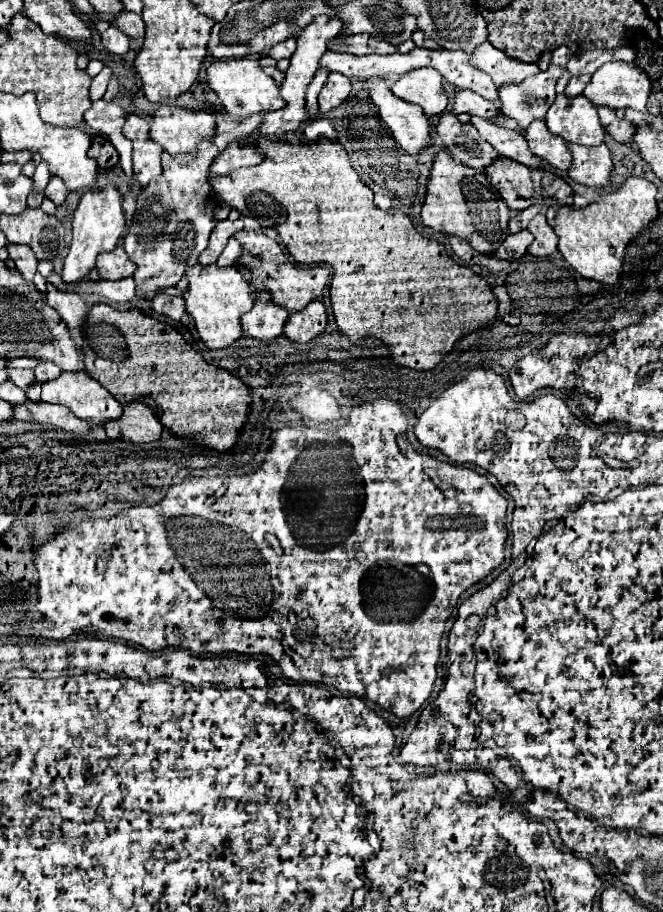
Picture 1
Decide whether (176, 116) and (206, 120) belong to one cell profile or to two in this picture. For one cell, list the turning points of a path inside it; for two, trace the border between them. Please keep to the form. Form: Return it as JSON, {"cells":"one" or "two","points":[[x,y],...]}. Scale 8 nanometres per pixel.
{"cells":"one","points":[[188,124]]}

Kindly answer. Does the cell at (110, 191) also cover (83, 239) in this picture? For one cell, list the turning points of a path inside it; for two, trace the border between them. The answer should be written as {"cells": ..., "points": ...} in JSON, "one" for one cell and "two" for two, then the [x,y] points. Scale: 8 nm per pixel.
{"cells":"one","points":[[96,213]]}

